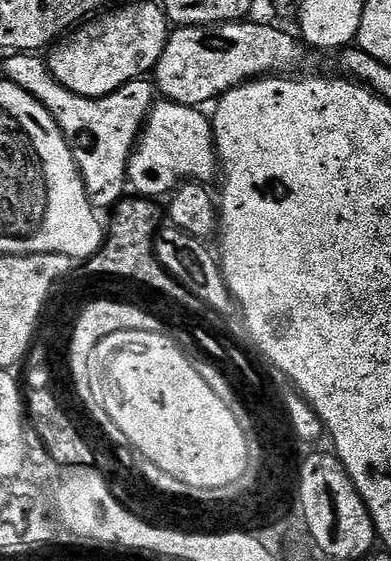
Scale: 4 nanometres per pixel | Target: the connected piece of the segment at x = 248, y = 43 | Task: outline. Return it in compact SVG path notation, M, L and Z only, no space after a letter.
M223 22L213 26L181 26L168 35L168 43L154 69L154 86L170 102L207 107L243 82L265 76L288 76L308 62L309 47L295 33L287 34L264 22Z

